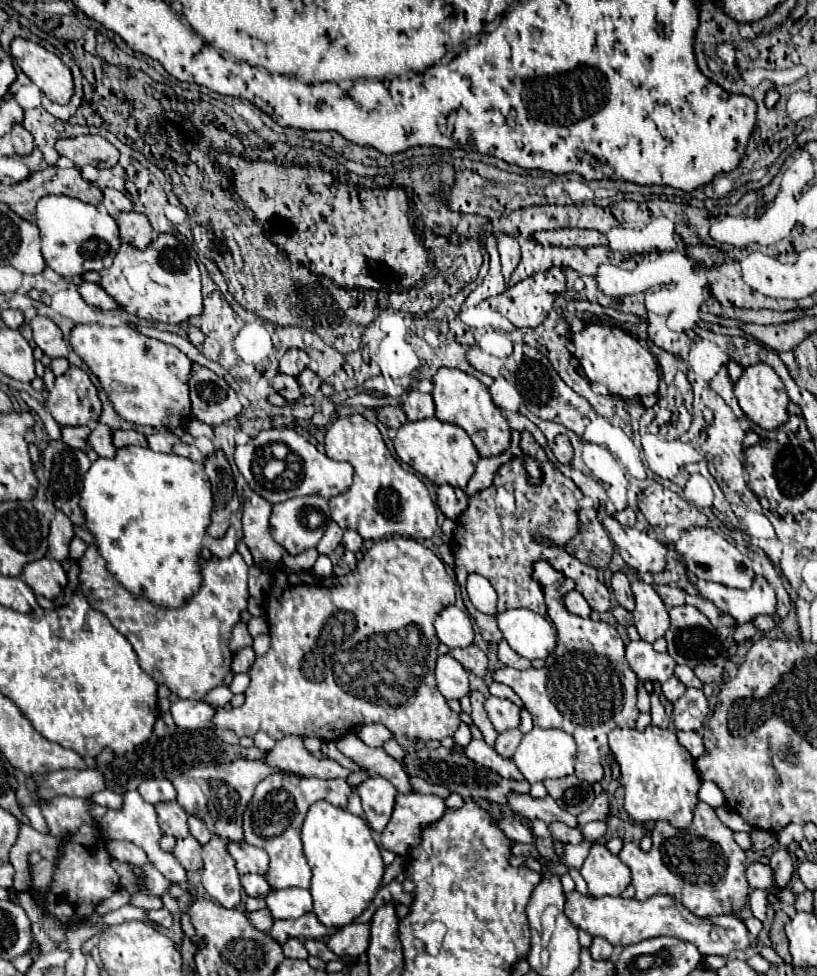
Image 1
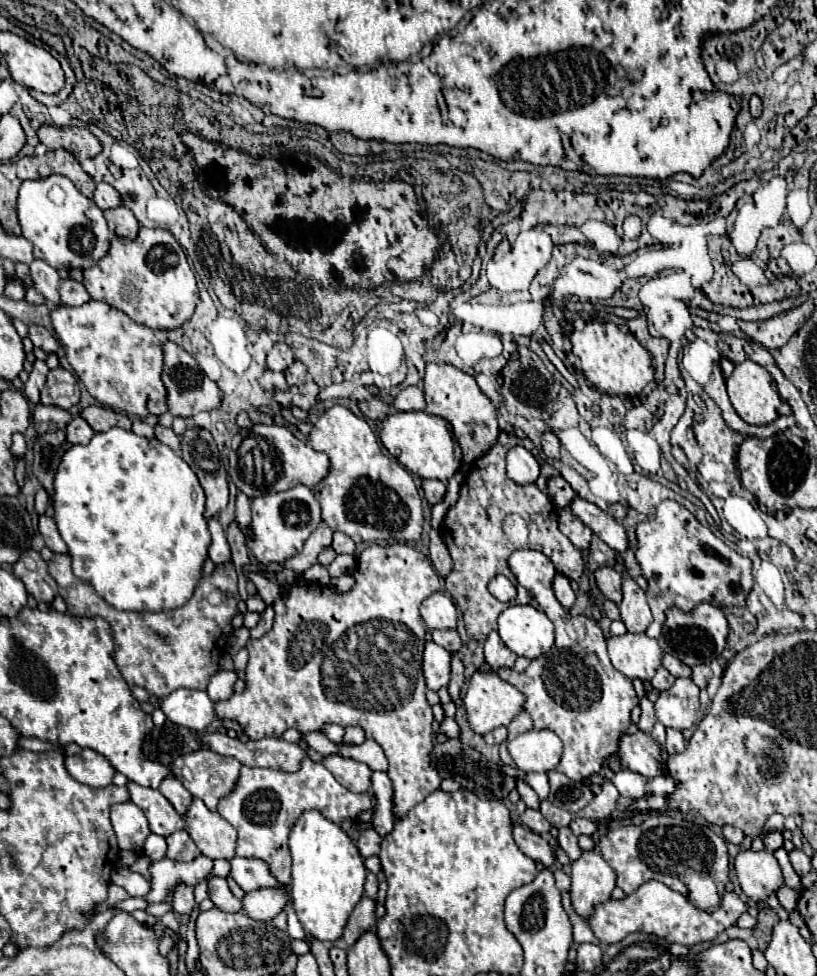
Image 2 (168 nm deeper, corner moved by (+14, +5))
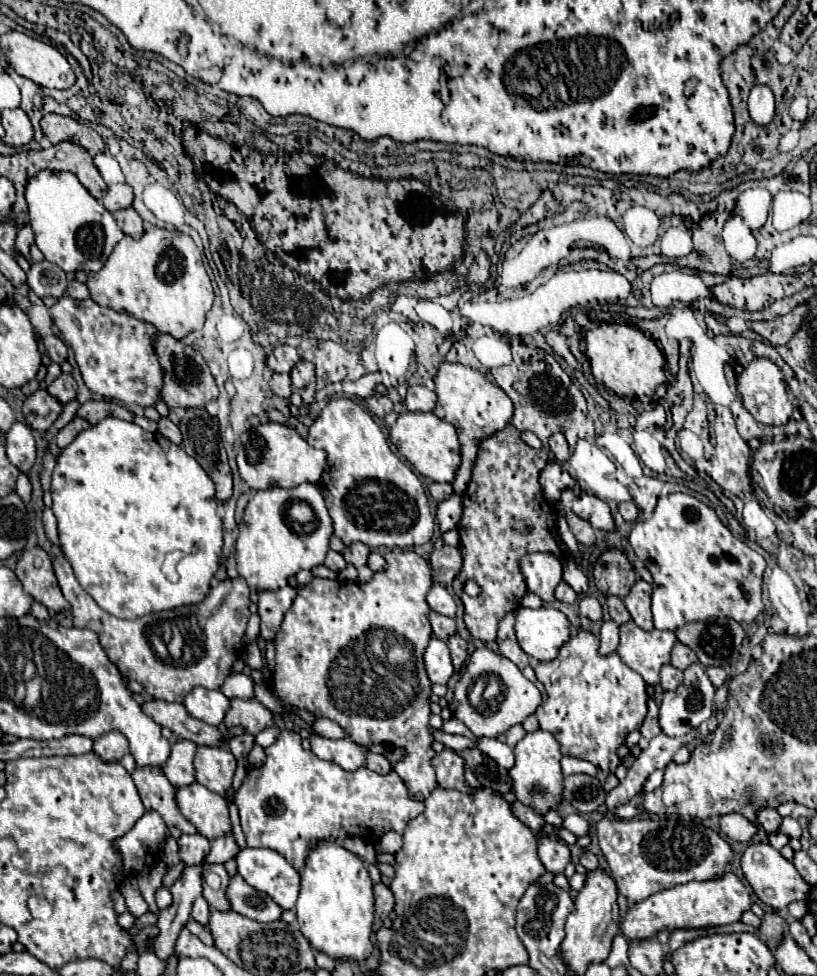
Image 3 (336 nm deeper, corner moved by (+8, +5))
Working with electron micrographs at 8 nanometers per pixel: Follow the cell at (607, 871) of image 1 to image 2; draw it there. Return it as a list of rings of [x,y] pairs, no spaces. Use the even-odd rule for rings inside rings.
[[[582,852],[582,856],[572,862],[570,878],[572,904],[582,918],[590,916],[594,904],[606,902],[616,886],[616,872],[598,852]]]

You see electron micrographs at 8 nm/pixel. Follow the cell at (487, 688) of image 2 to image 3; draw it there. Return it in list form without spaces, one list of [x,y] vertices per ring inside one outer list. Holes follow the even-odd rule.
[[[480,646],[474,650],[470,660],[466,662],[460,680],[454,688],[454,718],[458,718],[474,736],[482,738],[496,738],[504,734],[510,726],[522,724],[526,716],[534,714],[536,708],[542,704],[540,690],[536,684],[532,684],[516,664],[512,664],[508,658],[500,656],[498,652]],[[472,690],[482,690],[480,698],[470,702],[470,692]]]

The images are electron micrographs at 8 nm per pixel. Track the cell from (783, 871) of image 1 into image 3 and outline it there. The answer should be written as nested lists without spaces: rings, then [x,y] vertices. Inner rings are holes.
[[[760,808],[756,812],[756,820],[764,826],[764,830],[768,834],[776,834],[778,832],[778,824],[782,822],[782,816],[778,814],[776,808]]]

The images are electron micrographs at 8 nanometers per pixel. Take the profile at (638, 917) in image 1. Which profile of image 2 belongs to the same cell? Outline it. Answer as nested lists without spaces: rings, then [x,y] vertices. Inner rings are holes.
[[[648,880],[636,892],[628,894],[622,900],[610,898],[604,904],[596,904],[592,914],[586,918],[586,922],[588,922],[590,930],[594,932],[594,936],[600,940],[602,948],[608,944],[620,942],[624,936],[628,936],[632,932],[646,932],[646,934],[666,938],[668,942],[694,946],[700,942],[712,942],[726,928],[734,926],[736,920],[740,918],[740,914],[744,914],[744,912],[746,912],[746,904],[732,892],[726,892],[722,896],[722,904],[718,910],[702,912],[694,904],[690,904],[688,898],[674,892],[666,884],[662,884],[658,880]]]

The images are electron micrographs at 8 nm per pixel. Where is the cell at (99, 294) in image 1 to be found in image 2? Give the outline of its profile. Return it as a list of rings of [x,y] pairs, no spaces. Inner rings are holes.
[[[66,278],[66,280],[62,280],[62,286],[60,286],[60,300],[64,306],[82,306],[82,304],[90,302],[92,298],[86,292],[82,282]]]

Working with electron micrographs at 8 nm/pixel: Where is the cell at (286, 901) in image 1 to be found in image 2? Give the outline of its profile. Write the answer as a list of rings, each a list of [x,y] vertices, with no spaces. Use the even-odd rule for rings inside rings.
[[[260,888],[254,892],[246,892],[242,898],[244,914],[254,920],[272,920],[276,914],[284,910],[284,906],[290,902],[290,892],[280,888]]]

